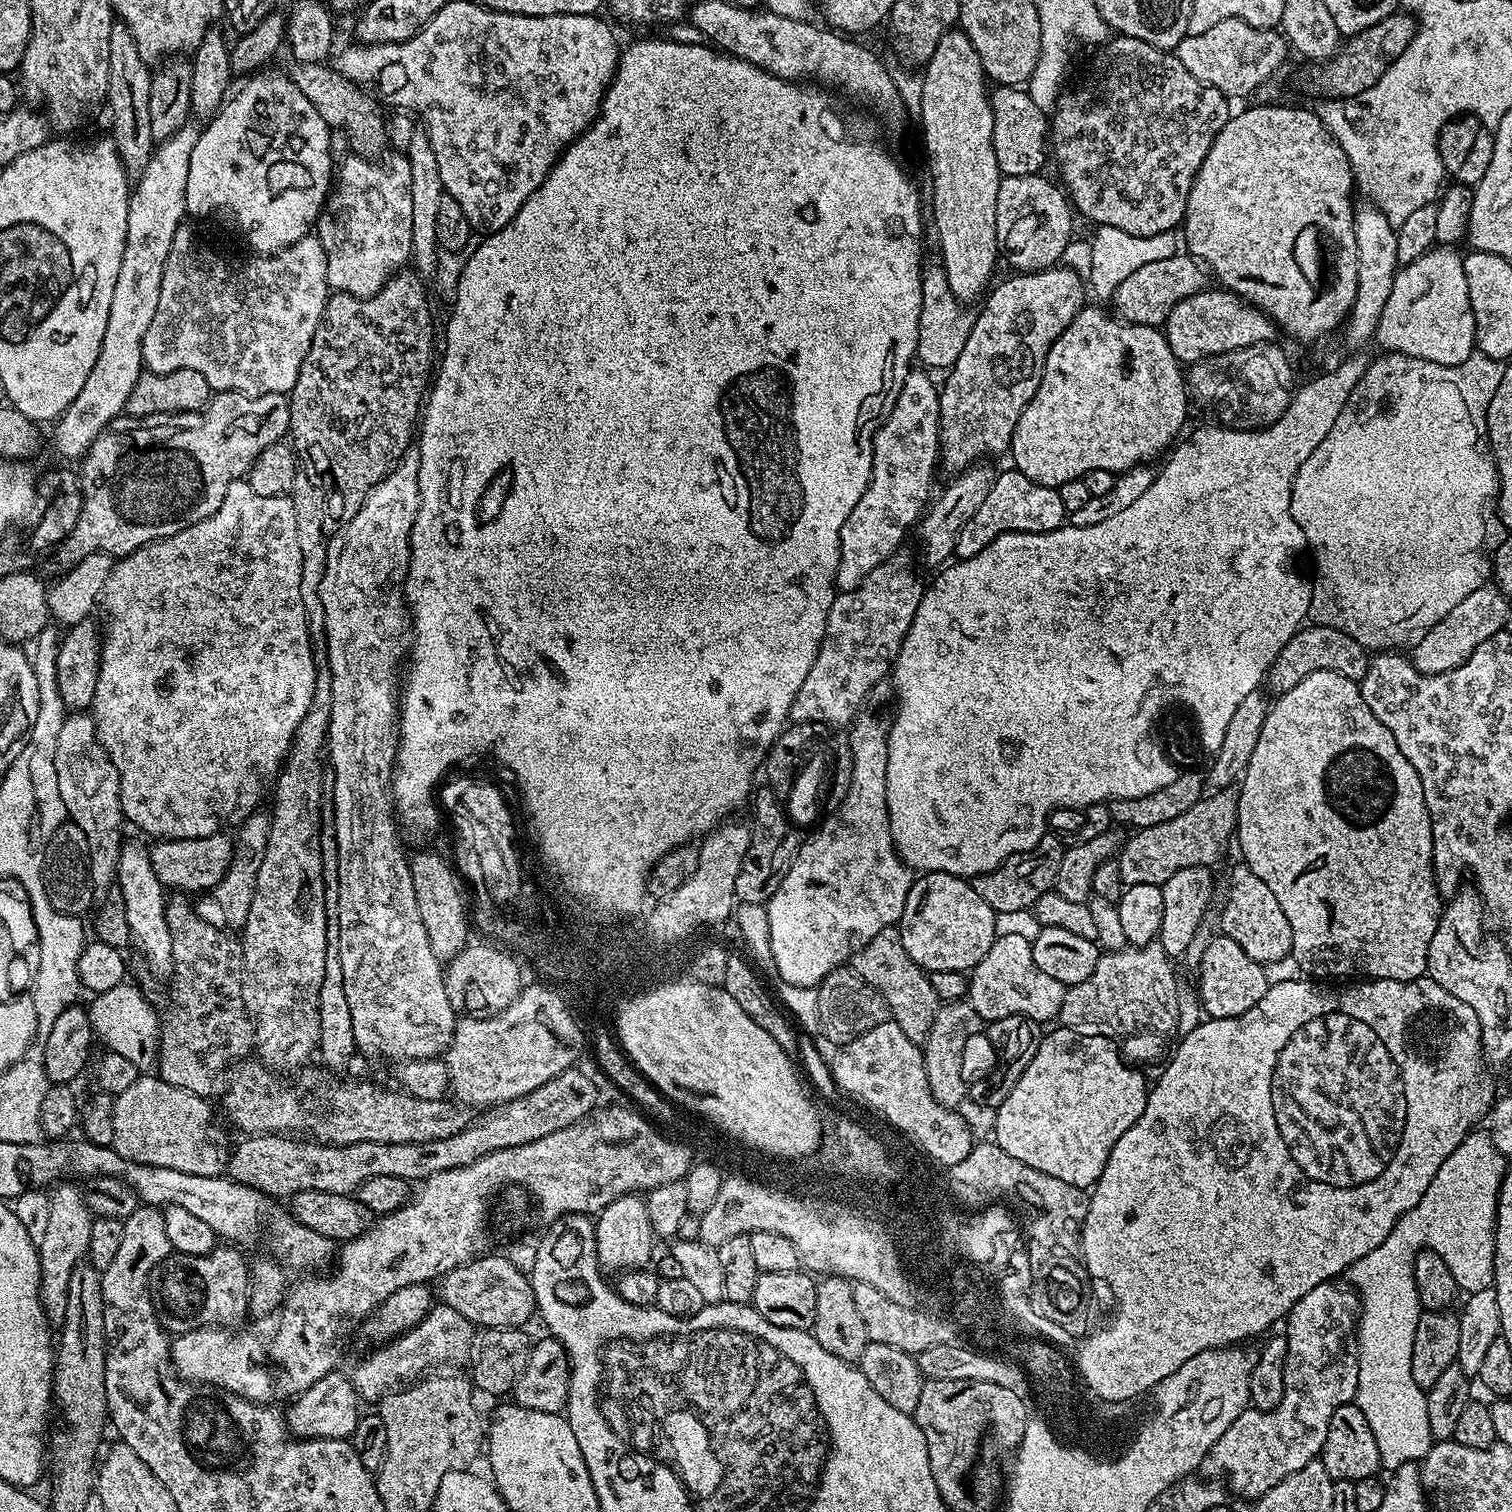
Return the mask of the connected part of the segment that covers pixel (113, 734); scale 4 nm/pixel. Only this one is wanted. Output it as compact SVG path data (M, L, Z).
M247 479L235 480L230 482L230 490L226 490L226 498L210 518L202 518L202 522L194 522L194 526L186 526L178 534L168 536L164 540L156 540L152 544L142 546L137 552L131 552L129 556L119 557L113 563L110 570L110 578L106 578L106 586L102 586L98 597L99 611L104 611L108 615L108 632L103 633L100 645L100 669L98 670L98 680L94 686L94 698L90 705L90 715L92 721L96 723L96 733L100 739L100 745L104 747L108 757L112 759L112 764L118 770L120 779L120 808L124 812L124 819L130 825L141 828L148 836L156 836L157 841L161 840L193 840L194 838L206 838L207 836L217 835L227 824L231 826L239 825L246 817L261 807L260 799L264 796L264 787L269 787L270 781L281 771L285 763L288 750L292 747L294 730L298 730L298 722L306 718L306 710L310 710L310 702L314 698L314 682L316 681L316 667L314 666L314 654L312 653L312 643L308 633L308 615L306 614L305 589L300 587L304 584L304 555L305 549L298 546L298 534L296 533L296 511L292 505L291 495L271 496L262 498L262 494L254 494L250 490Z

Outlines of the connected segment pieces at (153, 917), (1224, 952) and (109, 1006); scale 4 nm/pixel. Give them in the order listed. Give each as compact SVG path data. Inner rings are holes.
M125 843L120 850L116 867L115 887L122 894L122 902L126 902L126 918L130 921L130 930L135 945L140 945L148 964L160 976L171 977L174 972L172 962L172 935L168 925L168 909L166 907L166 889L154 874L154 868L148 857L146 848L140 844Z
M1216 934L1209 939L1206 954L1202 956L1198 965L1200 971L1200 988L1198 995L1200 1007L1205 1017L1214 1020L1234 1018L1238 1014L1246 1014L1250 1006L1254 1006L1262 999L1268 989L1268 973L1265 965L1254 962L1234 938L1223 934Z
M125 982L114 986L114 990L95 993L91 997L92 1004L87 1005L90 1026L93 1037L100 1040L105 1045L107 1051L114 1054L122 1054L129 1062L134 1062L134 1066L141 1070L157 1063L158 1045L160 1043L160 1030L162 1027L161 1017L156 1016L152 1009L152 1004L135 988L131 982Z

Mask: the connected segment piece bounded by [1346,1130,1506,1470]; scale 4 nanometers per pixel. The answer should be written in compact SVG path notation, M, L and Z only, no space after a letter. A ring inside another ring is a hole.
M1473 1130L1469 1132L1467 1138L1462 1141L1454 1150L1454 1154L1450 1154L1450 1158L1446 1158L1446 1162L1442 1162L1442 1166L1438 1166L1438 1174L1434 1174L1434 1182L1430 1182L1430 1186L1426 1186L1426 1194L1422 1194L1421 1200L1413 1206L1413 1208L1400 1216L1400 1220L1394 1226L1394 1230L1390 1230L1390 1234L1386 1234L1386 1238L1380 1246L1374 1250L1370 1250L1370 1254L1366 1254L1364 1258L1358 1258L1358 1262L1354 1262L1352 1267L1346 1273L1346 1280L1354 1289L1360 1298L1360 1310L1356 1322L1356 1344L1360 1347L1360 1369L1358 1370L1358 1390L1354 1403L1362 1410L1362 1414L1366 1414L1366 1422L1370 1422L1370 1434L1374 1434L1374 1442L1378 1442L1378 1454L1380 1455L1381 1465L1385 1469L1395 1470L1404 1464L1413 1464L1423 1461L1424 1455L1431 1450L1434 1437L1430 1430L1430 1414L1428 1397L1425 1389L1418 1386L1418 1382L1414 1382L1414 1370L1410 1370L1410 1358L1412 1357L1412 1347L1414 1346L1414 1330L1418 1326L1418 1318L1421 1314L1420 1299L1418 1298L1418 1290L1414 1282L1414 1262L1421 1255L1423 1248L1429 1248L1429 1253L1435 1254L1439 1259L1446 1262L1446 1266L1450 1269L1450 1274L1456 1279L1457 1289L1463 1293L1471 1294L1478 1290L1486 1290L1493 1287L1494 1284L1494 1242L1496 1241L1496 1203L1500 1197L1500 1187L1504 1181L1504 1169L1506 1167L1506 1158L1494 1146L1491 1136L1484 1130Z

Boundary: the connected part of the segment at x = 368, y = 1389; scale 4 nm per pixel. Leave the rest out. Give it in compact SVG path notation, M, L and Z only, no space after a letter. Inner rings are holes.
M437 1303L412 1328L393 1336L376 1349L350 1372L350 1379L361 1401L379 1401L389 1391L411 1386L425 1374L431 1373L435 1364L460 1364L471 1357L478 1340L478 1328L469 1322L458 1310Z

